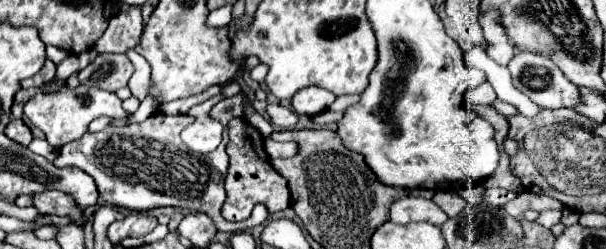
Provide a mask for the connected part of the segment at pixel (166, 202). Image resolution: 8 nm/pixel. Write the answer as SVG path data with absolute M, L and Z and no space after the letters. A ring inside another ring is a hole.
M162 112L152 114L148 120L140 124L126 124L126 126L108 126L102 132L88 132L80 140L64 144L60 148L58 158L54 160L56 166L76 166L88 172L100 196L110 206L126 208L126 210L152 210L160 206L176 206L186 208L190 212L202 212L212 218L218 230L222 232L242 232L252 226L260 226L268 218L268 210L264 204L256 204L250 218L238 222L226 222L220 216L222 196L224 196L224 178L226 178L226 144L228 132L224 130L220 146L210 154L196 154L186 148L180 140L180 132L192 122L192 116L178 114L168 116ZM88 148L88 156L80 150Z

